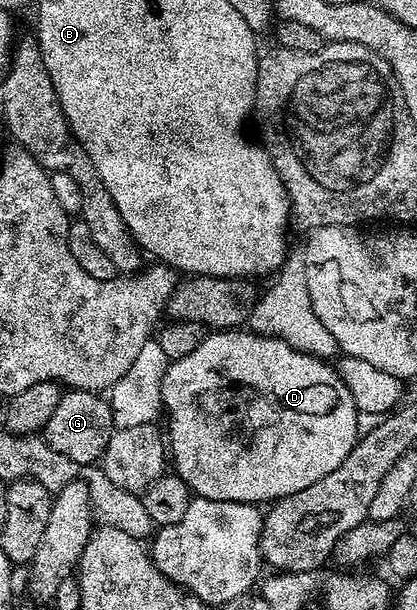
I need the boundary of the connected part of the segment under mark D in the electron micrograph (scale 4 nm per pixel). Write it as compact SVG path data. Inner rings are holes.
M246 328L216 330L208 333L206 337L197 344L197 348L193 349L193 352L189 352L187 356L182 356L181 359L172 361L170 365L168 365L167 371L164 372L164 380L161 384L161 396L163 397L162 409L165 411L165 418L167 416L167 430L165 426L165 434L169 439L169 458L170 461L171 458L175 461L175 466L173 466L174 473L178 474L181 480L185 480L185 484L191 489L192 495L200 498L208 498L209 500L217 500L218 502L250 502L252 504L264 504L263 502L267 502L266 504L271 504L280 498L289 496L293 492L301 492L305 488L309 488L309 484L317 484L317 480L321 480L321 476L329 476L329 472L333 472L333 468L337 468L337 464L341 464L341 460L345 460L345 456L349 456L349 452L354 448L356 442L358 442L361 437L361 429L359 430L361 412L355 407L353 396L349 396L349 388L345 388L345 384L341 380L338 369L336 369L330 361L322 358L315 358L311 354L295 350L279 338L270 338L264 334L252 334L251 331Z

